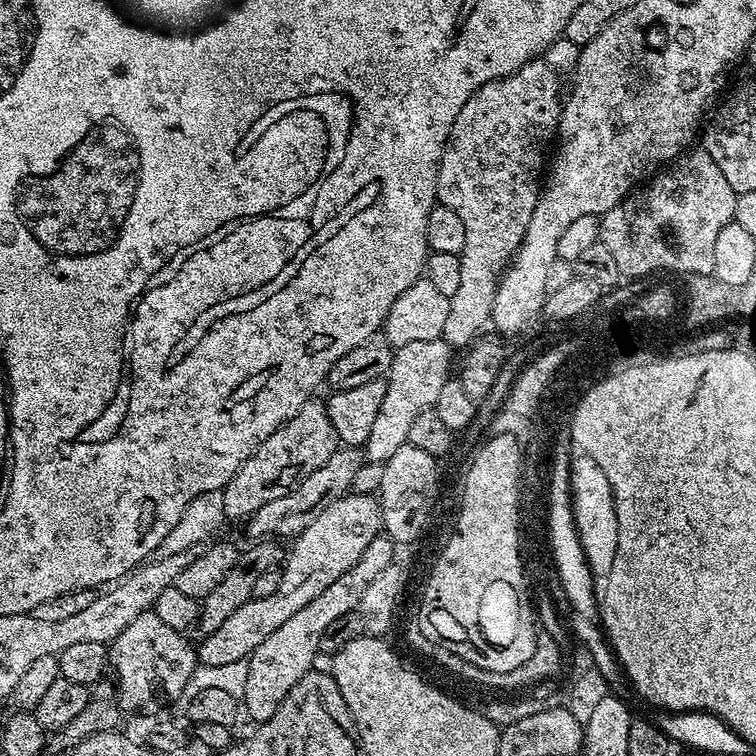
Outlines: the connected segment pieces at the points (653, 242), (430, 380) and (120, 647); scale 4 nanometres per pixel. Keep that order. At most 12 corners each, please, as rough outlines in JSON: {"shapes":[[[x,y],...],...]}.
{"shapes":[[[703,147],[600,220],[628,278],[716,271],[737,195]],[[442,338],[393,351],[386,398],[362,445],[384,464],[450,379]],[[155,610],[107,649],[121,709],[172,704],[198,669]]]}

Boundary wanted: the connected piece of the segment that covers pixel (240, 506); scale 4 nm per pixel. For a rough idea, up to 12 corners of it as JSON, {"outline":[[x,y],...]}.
{"outline":[[323,399],[294,414],[225,484],[247,521],[341,447]]}

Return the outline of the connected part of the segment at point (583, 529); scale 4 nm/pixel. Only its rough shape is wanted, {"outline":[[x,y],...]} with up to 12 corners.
{"outline":[[589,451],[571,457],[573,522],[594,580],[618,554],[610,481]]}

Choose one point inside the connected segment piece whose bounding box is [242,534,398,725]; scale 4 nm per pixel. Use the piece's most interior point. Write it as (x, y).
(274, 668)

